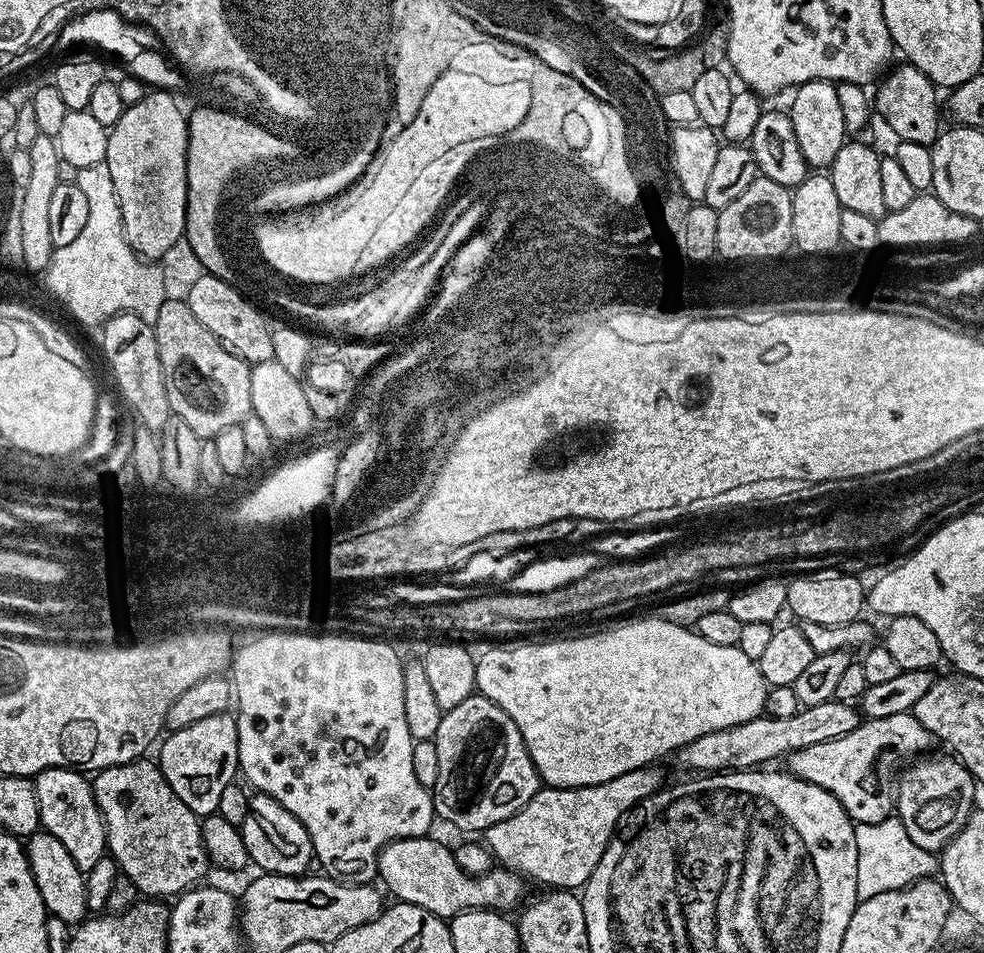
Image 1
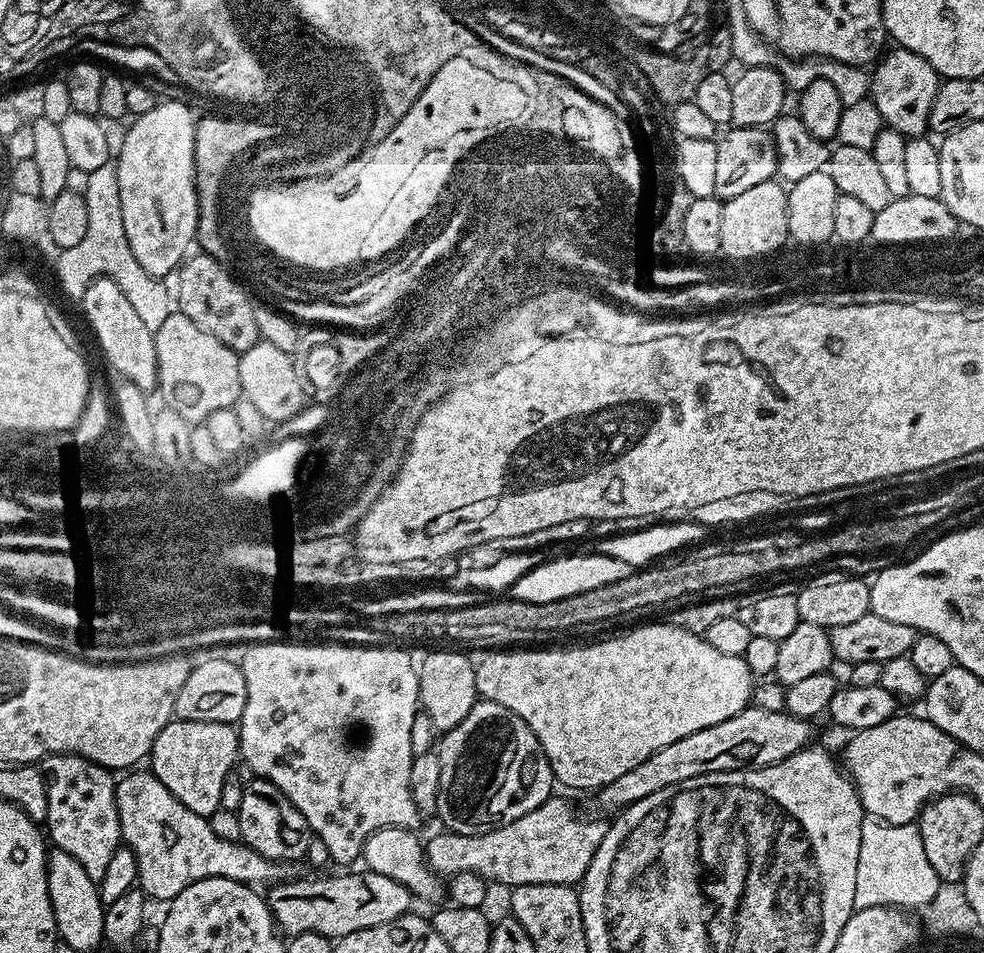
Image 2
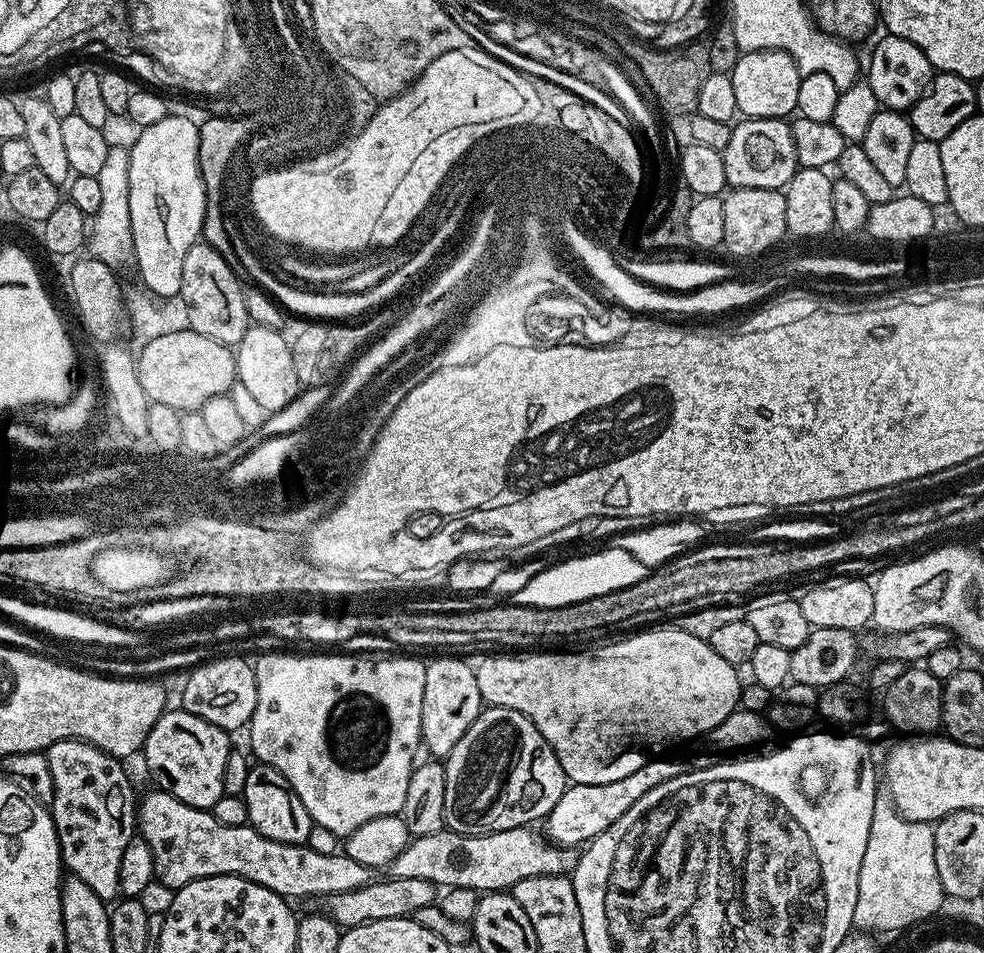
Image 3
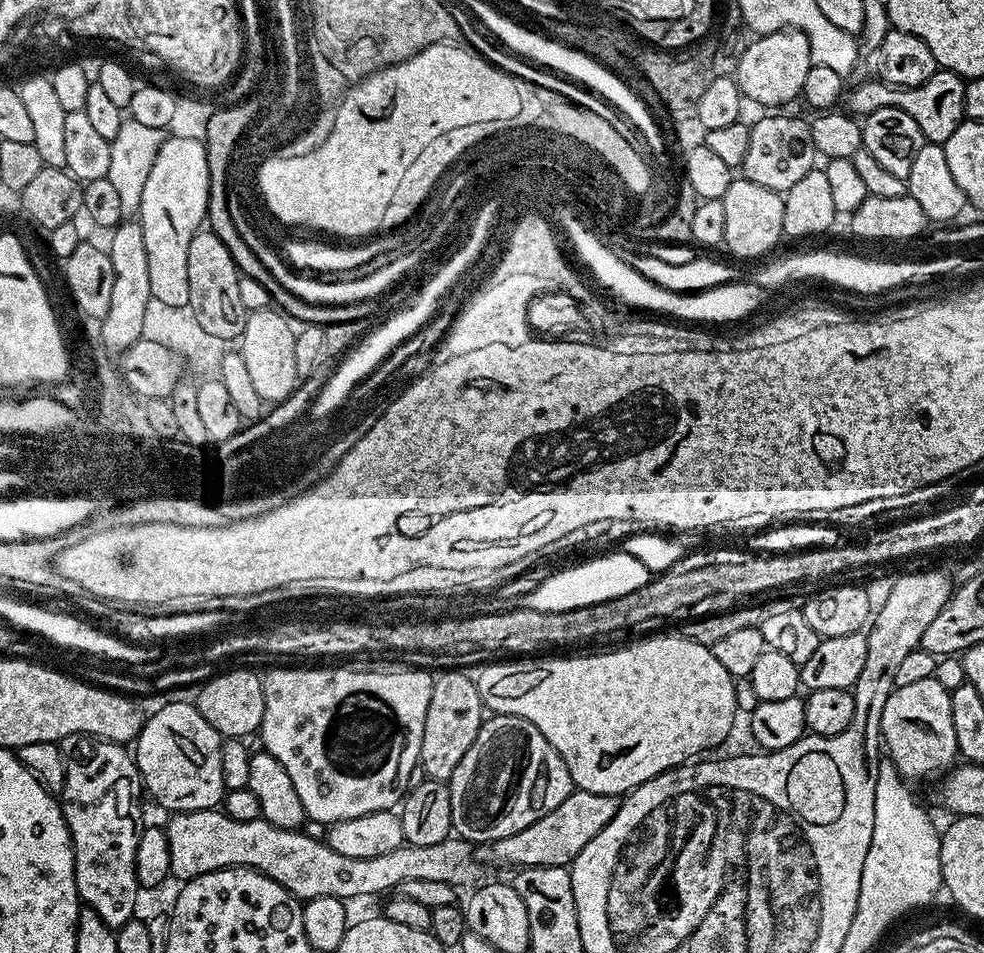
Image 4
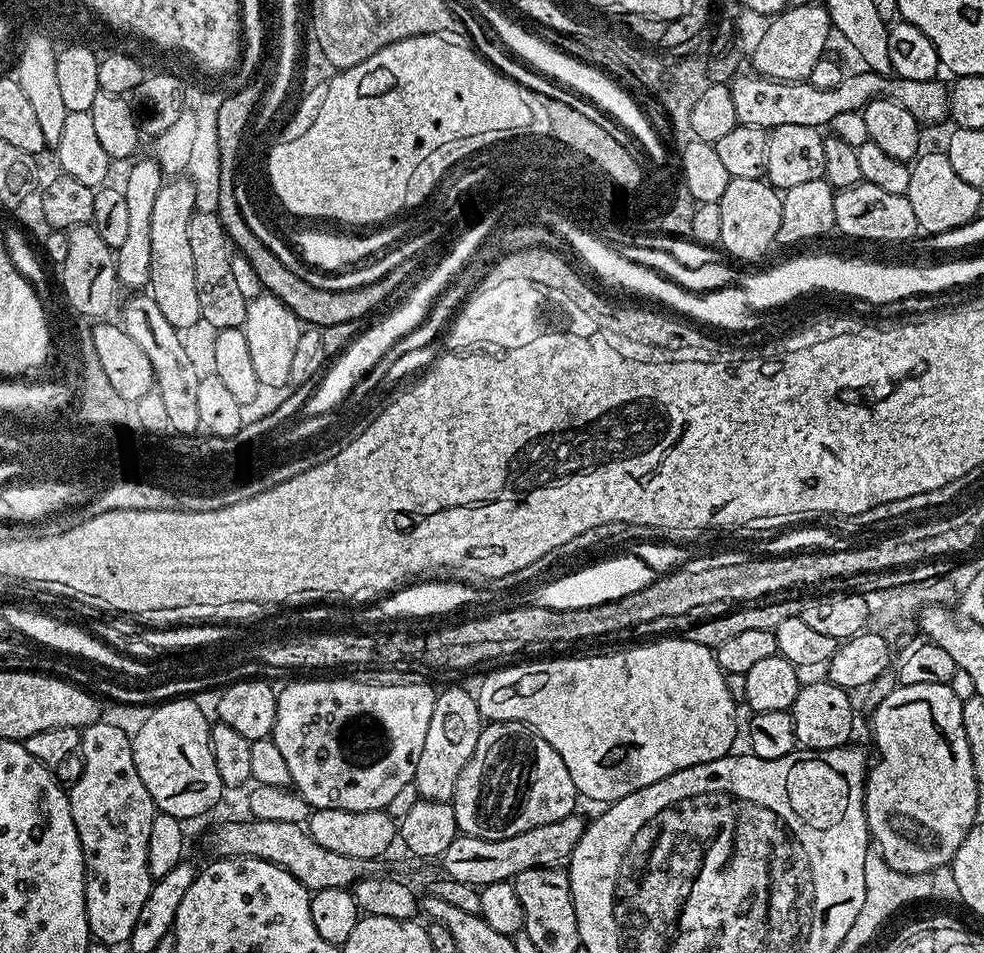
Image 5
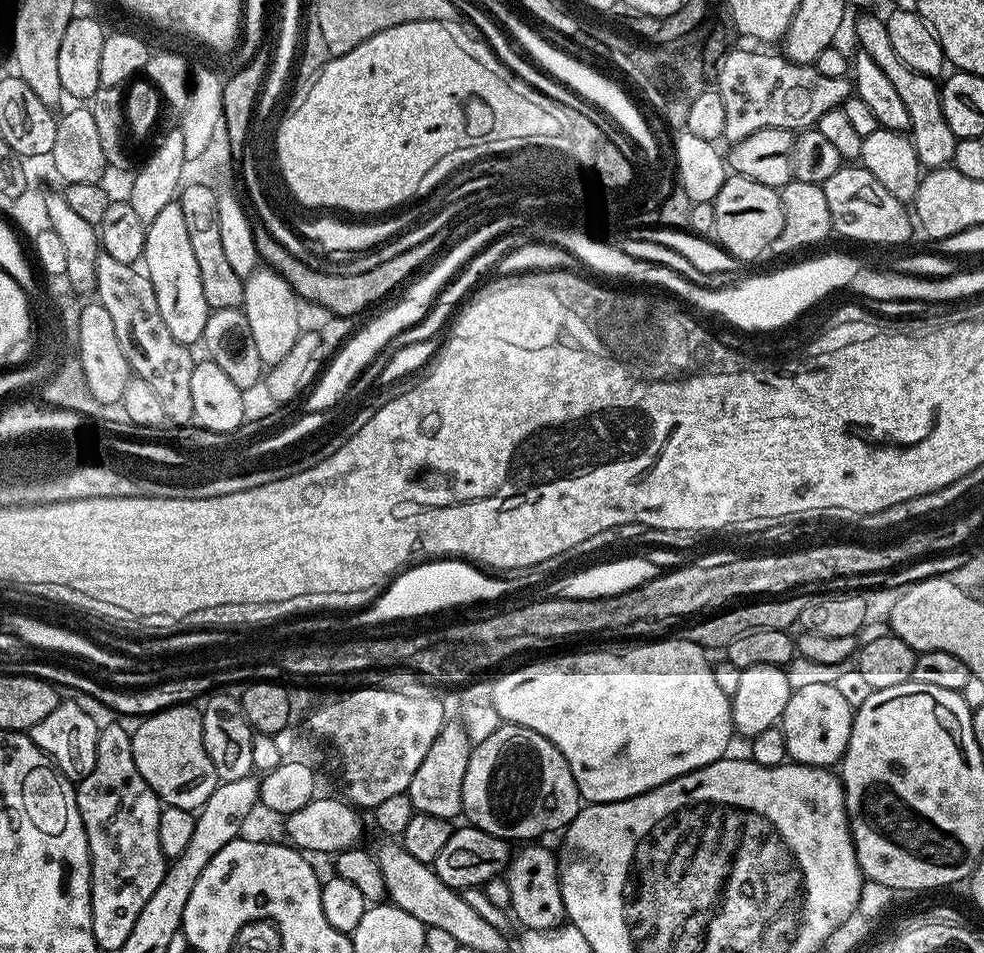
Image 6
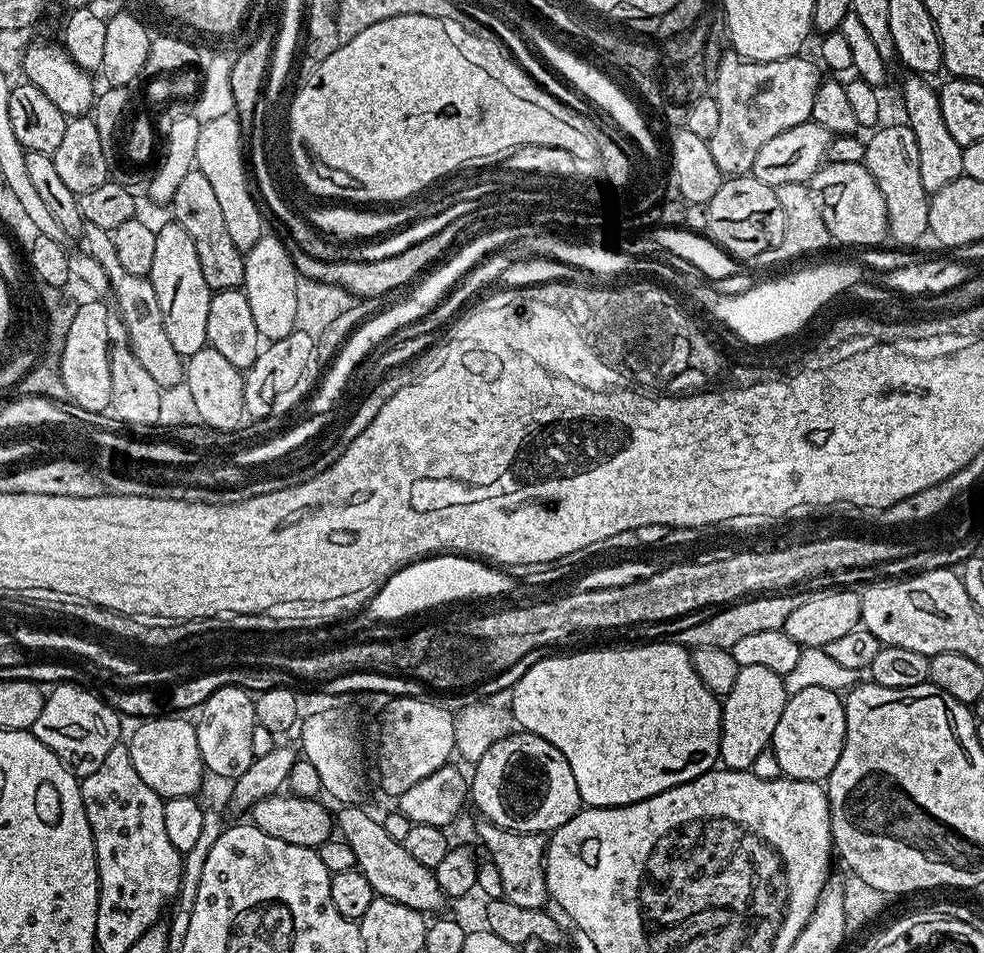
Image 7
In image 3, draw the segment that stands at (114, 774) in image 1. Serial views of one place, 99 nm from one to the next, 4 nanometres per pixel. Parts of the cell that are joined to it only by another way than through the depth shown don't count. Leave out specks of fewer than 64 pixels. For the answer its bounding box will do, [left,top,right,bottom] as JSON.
[138,790,374,898]

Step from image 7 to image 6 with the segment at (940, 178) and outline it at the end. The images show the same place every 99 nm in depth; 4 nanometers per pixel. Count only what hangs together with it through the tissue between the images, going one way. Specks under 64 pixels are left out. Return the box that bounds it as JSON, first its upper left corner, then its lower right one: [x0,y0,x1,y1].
[856,14,958,169]

